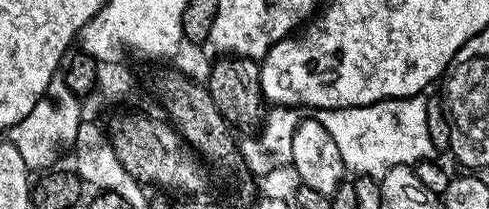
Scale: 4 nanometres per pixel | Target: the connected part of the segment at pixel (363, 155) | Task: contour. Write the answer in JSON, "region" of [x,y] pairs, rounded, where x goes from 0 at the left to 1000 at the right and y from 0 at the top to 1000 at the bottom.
{"region":[[[853,459],[847,469],[791,469],[779,488],[767,488],[755,507],[701,507],[697,526],[650,526],[644,531],[644,565],[654,579],[658,612],[667,612],[667,632],[675,632],[675,651],[683,651],[683,689],[691,689],[691,727],[699,727],[699,766],[706,799],[714,818],[722,813],[722,837],[751,842],[771,861],[783,852],[789,823],[798,823],[798,804],[808,794],[840,794],[849,799],[851,780],[881,761],[894,732],[892,694],[879,670],[879,612],[871,612],[871,517],[875,488],[865,464]]]}

